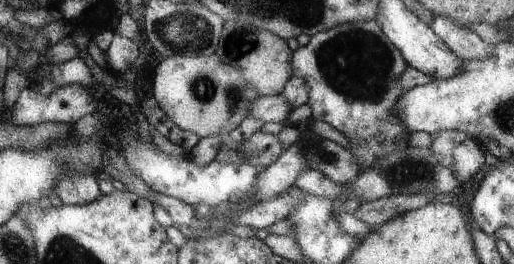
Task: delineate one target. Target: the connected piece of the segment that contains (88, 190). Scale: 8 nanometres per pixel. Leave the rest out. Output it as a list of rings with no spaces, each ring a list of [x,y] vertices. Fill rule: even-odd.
[[[67,174],[65,178],[61,178],[55,189],[54,195],[62,200],[64,205],[85,206],[91,204],[101,198],[101,190],[97,186],[97,180],[92,174]]]

